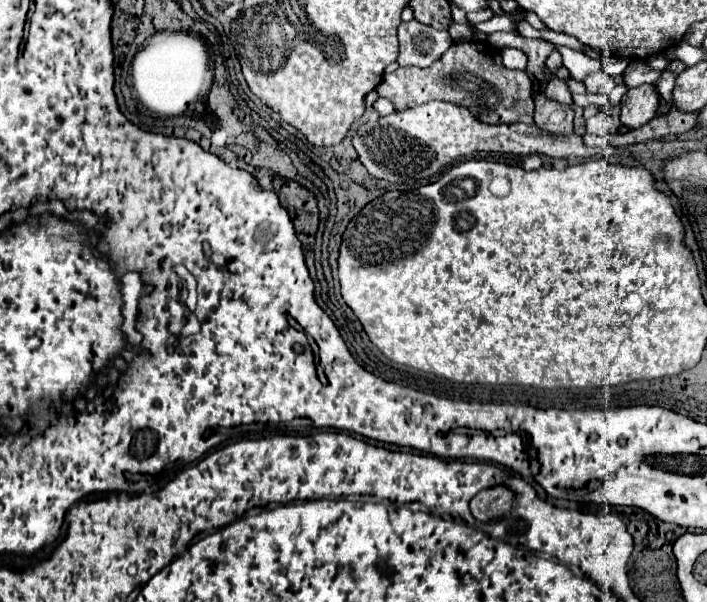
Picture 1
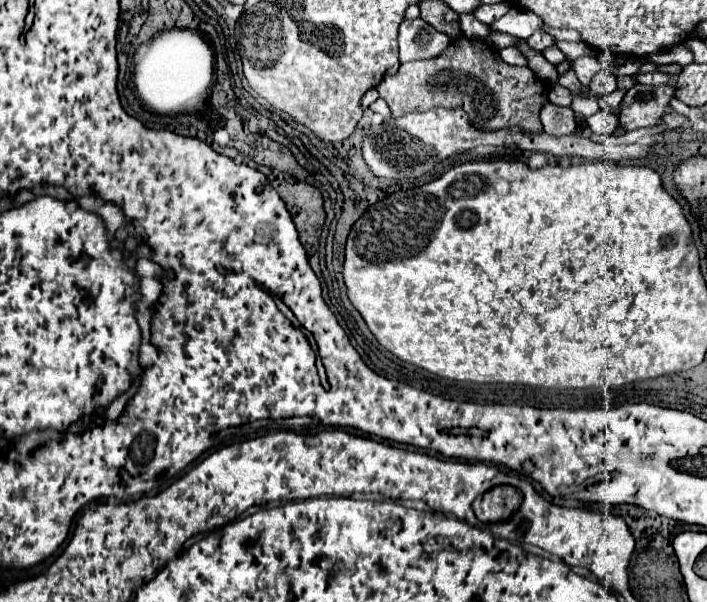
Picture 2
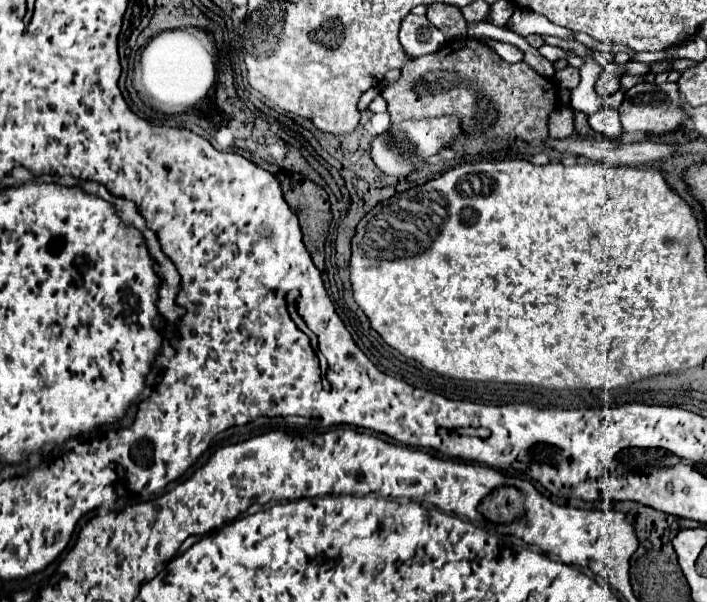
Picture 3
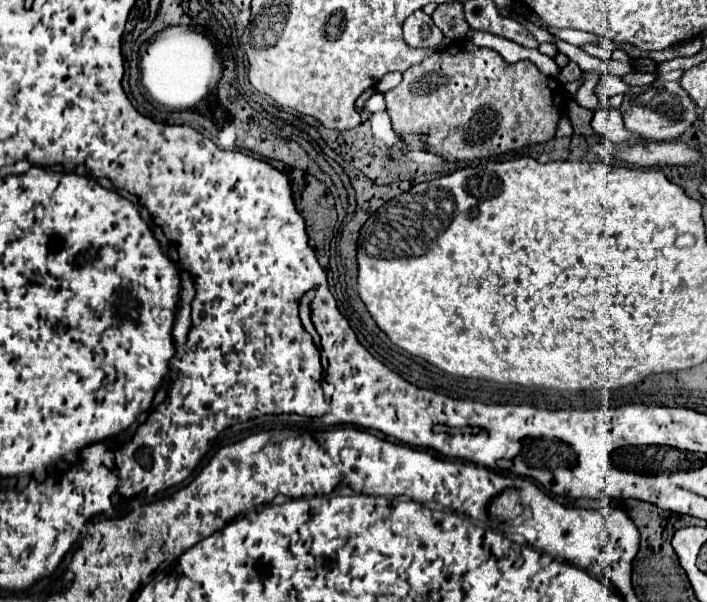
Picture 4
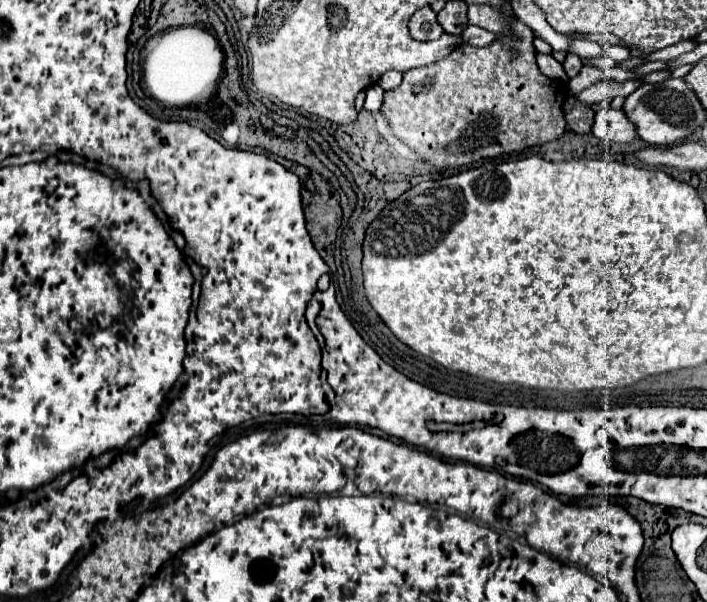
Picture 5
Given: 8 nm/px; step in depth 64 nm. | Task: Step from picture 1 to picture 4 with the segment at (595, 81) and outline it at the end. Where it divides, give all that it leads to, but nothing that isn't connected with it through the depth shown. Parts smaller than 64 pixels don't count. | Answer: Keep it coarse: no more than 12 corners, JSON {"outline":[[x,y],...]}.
{"outline":[[604,72],[596,94],[604,102],[614,94],[624,94],[630,86],[622,78]]}

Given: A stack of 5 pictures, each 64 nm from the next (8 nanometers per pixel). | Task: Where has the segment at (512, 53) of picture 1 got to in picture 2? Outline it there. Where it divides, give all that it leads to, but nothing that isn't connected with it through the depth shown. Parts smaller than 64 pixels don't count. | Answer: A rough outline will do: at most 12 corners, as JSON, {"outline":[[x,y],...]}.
{"outline":[[502,48],[500,56],[510,66],[526,66],[518,48]]}

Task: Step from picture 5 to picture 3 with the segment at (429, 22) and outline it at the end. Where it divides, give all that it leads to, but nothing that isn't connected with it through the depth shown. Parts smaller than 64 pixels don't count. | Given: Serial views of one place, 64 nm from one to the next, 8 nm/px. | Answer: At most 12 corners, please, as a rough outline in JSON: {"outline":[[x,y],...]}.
{"outline":[[426,16],[402,20],[400,44],[408,56],[438,52],[446,38]]}

